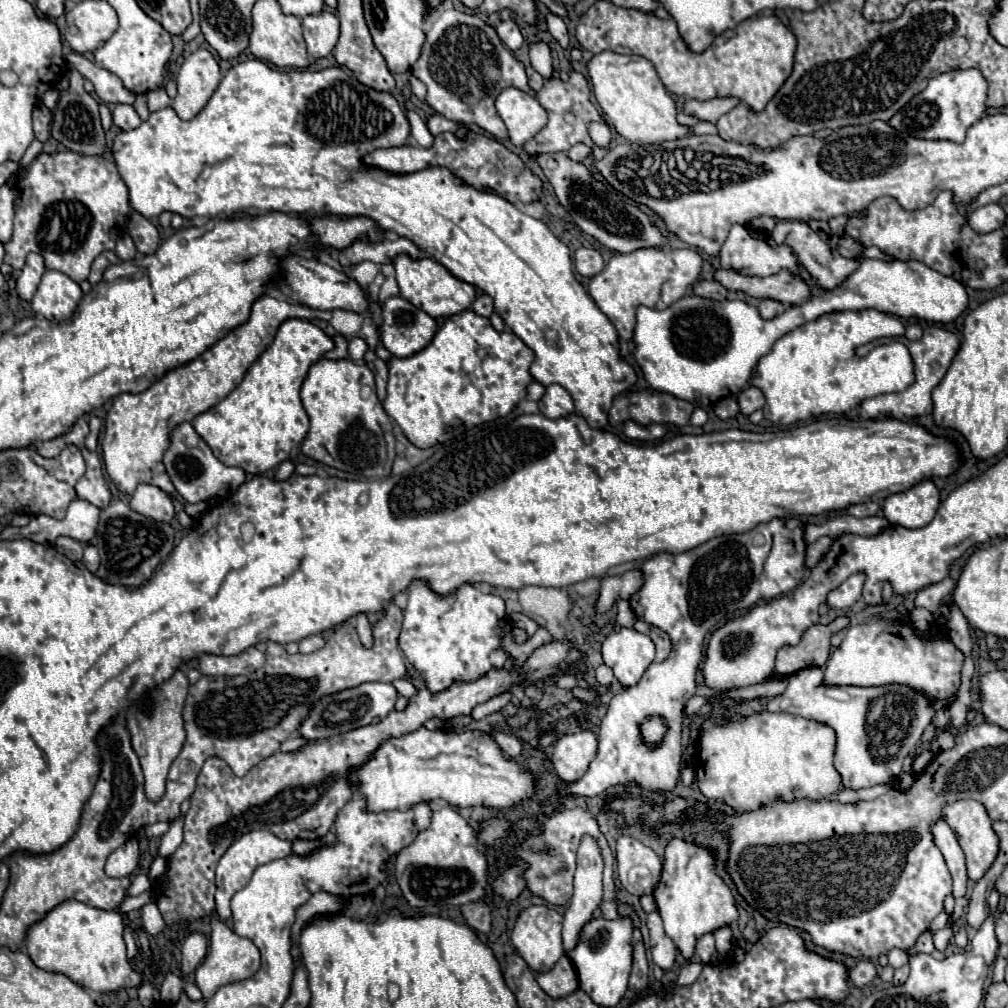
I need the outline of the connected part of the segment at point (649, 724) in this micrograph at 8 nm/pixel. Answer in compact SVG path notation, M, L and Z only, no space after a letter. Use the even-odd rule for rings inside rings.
M647 716L641 724L641 738L645 744L651 744L651 746L657 746L663 742L663 736L667 732L667 722L661 718L661 716Z

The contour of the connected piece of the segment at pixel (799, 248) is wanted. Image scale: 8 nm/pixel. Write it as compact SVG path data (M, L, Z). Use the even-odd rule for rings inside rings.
M779 220L776 223L774 231L770 233L771 238L774 238L774 241L777 244L789 244L793 248L793 252L797 254L799 262L807 268L807 272L813 276L813 280L817 282L819 288L823 290L833 290L837 288L839 284L843 284L861 264L861 260L865 258L883 258L883 260L891 260L891 256L885 256L879 248L867 247L859 256L855 258L845 258L841 256L837 250L833 250L827 242L823 242L811 228L807 222L801 222L801 220Z

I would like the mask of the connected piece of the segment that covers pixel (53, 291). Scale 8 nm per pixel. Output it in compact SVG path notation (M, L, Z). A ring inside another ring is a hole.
M47 270L41 278L41 284L39 284L33 300L31 300L31 308L33 308L33 312L43 314L47 320L67 320L73 314L73 308L77 308L79 300L81 300L81 288L77 282L73 282L63 272Z

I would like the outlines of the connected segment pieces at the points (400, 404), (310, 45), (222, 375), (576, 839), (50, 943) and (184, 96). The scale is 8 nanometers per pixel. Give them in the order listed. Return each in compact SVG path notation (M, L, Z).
M463 310L445 320L445 324L435 332L433 340L419 352L407 358L391 358L387 362L387 398L383 402L385 412L401 426L403 434L417 448L431 448L443 444L473 426L505 418L521 400L527 396L527 386L535 382L529 372L533 362L533 350L527 348L513 332L497 332L489 318L475 314L473 310Z
M329 10L305 16L303 36L307 42L307 50L313 58L329 56L339 40L339 16Z
M261 296L251 310L251 316L245 324L241 324L239 328L231 330L225 338L221 338L217 344L213 344L211 348L207 348L199 358L191 360L189 364L167 372L161 380L157 380L153 386L149 386L145 392L139 394L121 394L113 400L111 410L107 412L105 418L105 434L103 434L103 442L101 442L101 450L103 450L103 462L105 462L105 470L111 478L111 482L117 486L119 492L131 496L137 488L139 482L143 484L153 484L159 486L161 490L165 490L167 494L173 494L173 482L163 466L163 454L171 444L171 434L173 430L183 424L183 422L191 422L193 418L197 418L199 414L207 412L209 408L217 406L233 388L237 388L247 372L247 368L261 356L261 352L273 342L273 336L279 328L279 324L287 318L321 318L321 320L331 320L331 312L321 312L321 310L313 310L307 306L291 306L287 302L275 300L271 296Z
M571 808L571 810L561 810L555 812L543 828L541 836L533 836L529 840L525 840L525 844L521 844L517 848L517 854L529 864L529 868L525 870L525 880L527 880L527 888L545 898L547 902L561 906L565 904L571 894L573 894L573 872L575 872L575 852L577 846L581 842L583 834L591 834L595 836L598 844L603 848L603 858L605 858L605 868L603 871L603 904L601 904L601 912L605 918L617 918L617 908L615 908L615 882L614 874L614 854L611 854L611 848L604 837L599 832L599 824L595 820L595 816L585 810L585 808Z
M67 900L53 908L41 922L27 930L25 952L33 964L47 972L69 976L75 984L109 994L119 988L139 986L141 976L129 966L123 942L123 918L119 912L105 912Z
M199 48L197 52L193 52L191 56L185 58L185 62L183 62L183 66L181 66L181 70L179 70L179 74L177 74L177 84L179 84L177 96L175 96L175 98L169 98L165 90L159 90L159 88L157 88L157 90L151 90L151 92L147 94L147 106L149 106L151 112L157 110L157 108L171 106L181 120L191 120L191 118L193 118L195 114L199 114L199 112L203 110L203 106L209 102L209 98L211 98L213 92L217 90L219 82L221 82L219 64L215 62L215 58L211 56L209 50Z

